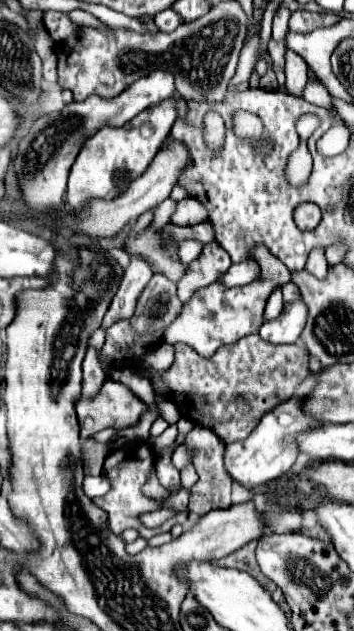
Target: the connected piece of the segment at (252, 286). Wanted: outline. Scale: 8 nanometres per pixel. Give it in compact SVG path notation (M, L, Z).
M264 245L253 247L252 255L259 264L261 273L265 275L265 279L261 279L261 283L255 281L255 283L249 283L243 287L233 287L233 289L227 289L221 283L211 283L209 287L195 291L193 299L189 299L189 303L183 305L181 315L165 329L163 341L169 345L185 343L185 345L193 347L197 353L201 353L203 357L209 357L221 345L231 345L231 343L237 343L237 339L241 339L245 335L257 333L263 323L263 309L265 309L269 295L277 287L283 287L285 283L289 283L291 273L279 259L273 259L273 255Z

